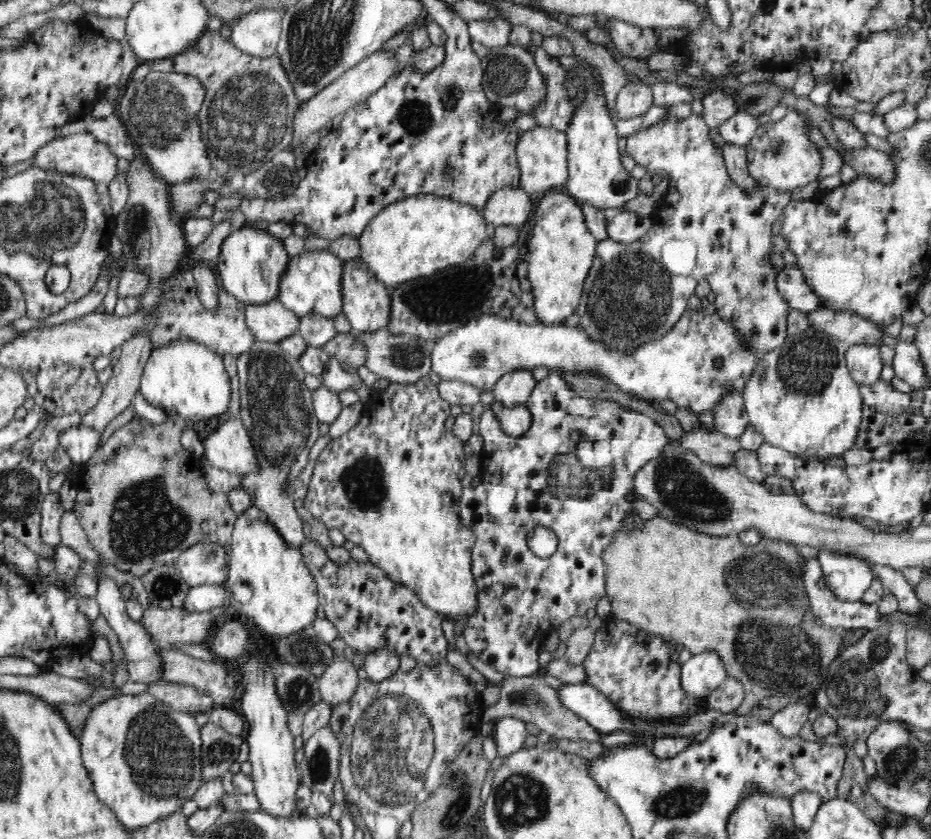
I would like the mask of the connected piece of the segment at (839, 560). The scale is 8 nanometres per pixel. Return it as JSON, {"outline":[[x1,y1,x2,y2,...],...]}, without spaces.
{"outline":[[820,552,818,561,822,565,828,589,851,603,861,600,874,578,870,565,854,557]]}

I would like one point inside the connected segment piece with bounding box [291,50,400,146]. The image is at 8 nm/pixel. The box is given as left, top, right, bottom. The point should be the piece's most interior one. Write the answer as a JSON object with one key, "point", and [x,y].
{"point":[357,84]}

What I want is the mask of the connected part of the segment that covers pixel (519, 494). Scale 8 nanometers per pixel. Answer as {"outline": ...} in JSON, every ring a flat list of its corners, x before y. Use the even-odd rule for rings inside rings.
{"outline":[[550,371,544,379,535,382,533,391,530,393,525,405,531,414,531,425,518,438,508,436,508,434,502,432,502,428,500,428,500,424,498,424,498,421,491,413,489,406,482,413,479,421,479,434,483,438,483,448,479,454,482,481,479,486,464,487,462,489,458,506,458,514,461,521,476,536,471,559,473,576,476,579,476,585,478,585,478,606,476,606,478,607,478,614,468,618,462,634,469,650,474,652,484,664,489,664,507,677,531,676,542,671,542,665,545,660,542,644,544,644,546,636,550,632,556,631,564,621,578,615,584,615,586,610,590,610,590,608,596,608,598,601,603,596,606,596,607,566,606,561,604,561,604,554,608,550,612,550,616,534,620,532,624,518,632,516,632,518,642,518,643,521,651,521,659,517,658,509,652,503,646,501,640,493,636,492,636,474,639,474,640,470,643,470,648,462,664,454,664,450,667,446,670,446,670,439,667,437,666,431,658,424,656,419,634,409,629,409,626,405,622,405,622,403,614,401,614,399,596,400,584,398,578,395,566,382,566,379,555,371],[538,526,549,528,557,536,558,546,546,558,536,555,530,549,530,545,528,545,528,534,534,528,538,528]]}

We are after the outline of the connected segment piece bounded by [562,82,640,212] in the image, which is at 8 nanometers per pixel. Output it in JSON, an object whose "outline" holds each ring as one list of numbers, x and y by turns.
{"outline":[[584,82,589,94,578,97,579,107,574,106,574,118,566,128,568,135,568,180,563,191,566,192,580,208,588,205,596,211,622,208,628,200,636,198,640,192,638,180,624,169,618,151,617,130,615,121,607,114,605,97,600,87,594,82]]}

